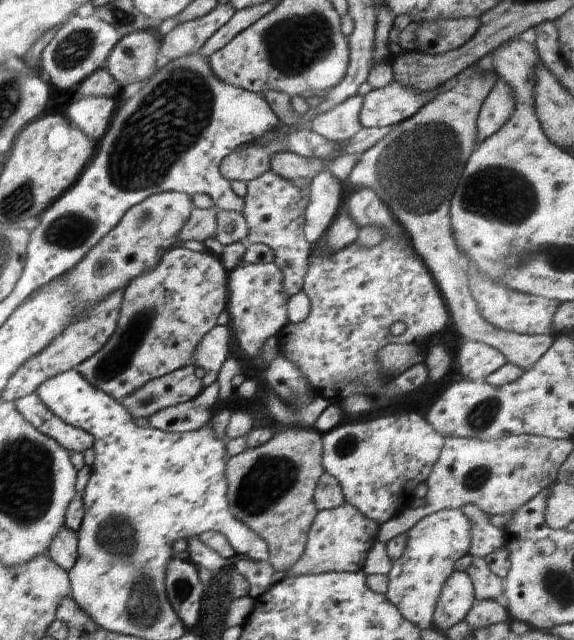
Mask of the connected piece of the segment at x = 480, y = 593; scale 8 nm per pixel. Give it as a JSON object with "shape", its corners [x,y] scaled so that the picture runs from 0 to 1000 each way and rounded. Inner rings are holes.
{"shape":[[[821,867],[821,883],[810,895],[824,913],[828,934],[831,938],[866,938],[875,925],[875,905],[854,894],[843,872],[829,872]]]}

